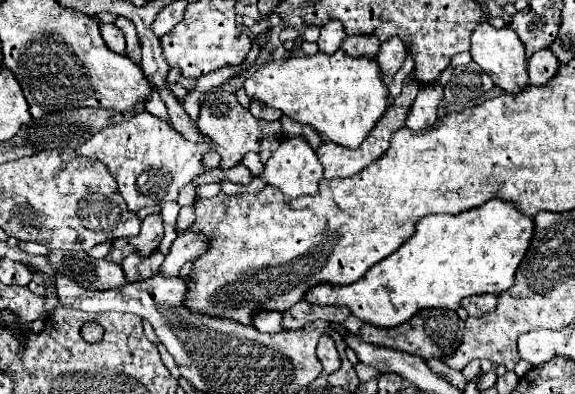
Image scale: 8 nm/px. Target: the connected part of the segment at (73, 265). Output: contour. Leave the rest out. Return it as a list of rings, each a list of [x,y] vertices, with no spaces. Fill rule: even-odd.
[[[51,251],[47,255],[55,273],[67,275],[77,281],[81,287],[91,291],[107,291],[119,289],[127,285],[121,265],[111,263],[107,259],[93,259],[85,251]]]

